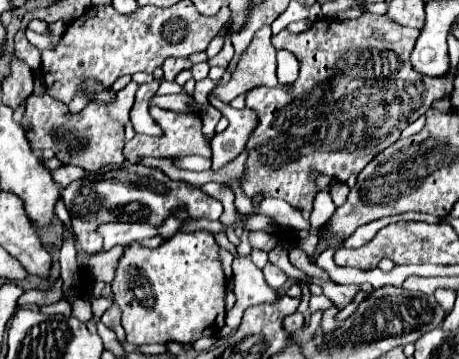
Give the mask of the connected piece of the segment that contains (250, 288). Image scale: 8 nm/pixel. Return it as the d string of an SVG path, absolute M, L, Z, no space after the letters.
M236 254L234 262L234 294L236 294L236 306L228 310L226 314L226 326L232 326L232 330L238 328L242 320L242 312L254 304L264 304L276 300L276 292L266 284L262 270L258 270L250 256Z

